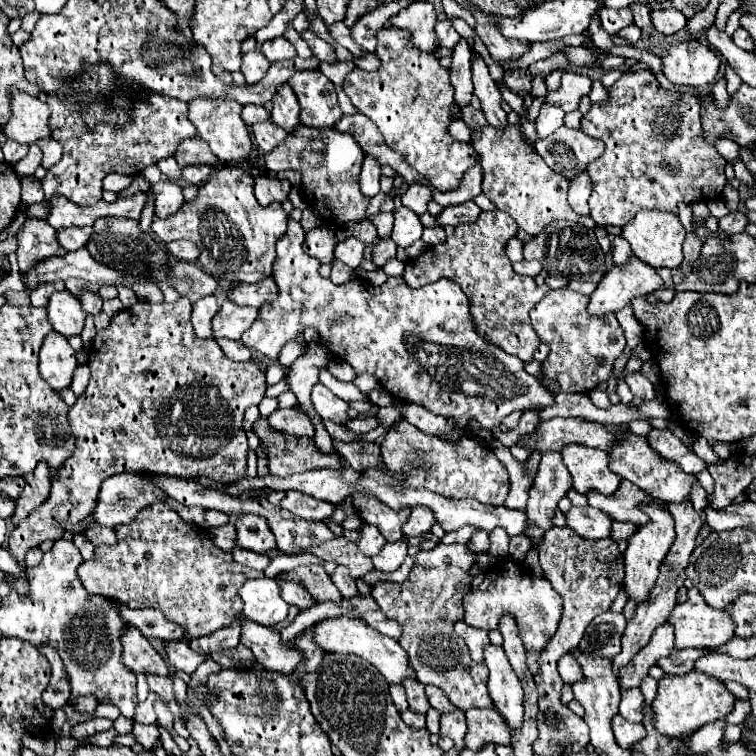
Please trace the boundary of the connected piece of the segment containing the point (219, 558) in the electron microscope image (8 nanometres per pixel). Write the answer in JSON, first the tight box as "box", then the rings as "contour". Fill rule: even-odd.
{"box":[76,503,258,639],"contour":[[[154,503],[144,507],[138,517],[134,517],[128,525],[118,525],[116,533],[116,545],[98,545],[94,549],[94,555],[88,561],[80,563],[76,573],[86,591],[106,595],[108,599],[116,599],[132,609],[158,607],[168,619],[186,627],[188,639],[194,639],[198,635],[210,635],[222,627],[228,627],[234,621],[234,615],[242,611],[242,599],[238,595],[238,589],[248,579],[258,577],[258,571],[250,571],[248,567],[234,563],[232,553],[218,549],[212,541],[212,535],[204,527],[184,523],[178,513],[172,511],[166,503]]]}

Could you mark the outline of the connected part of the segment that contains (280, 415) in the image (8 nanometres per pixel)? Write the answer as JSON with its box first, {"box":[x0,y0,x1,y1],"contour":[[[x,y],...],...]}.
{"box":[268,407,314,437],"contour":[[[296,407],[292,409],[278,409],[268,417],[268,423],[276,431],[284,431],[288,435],[304,435],[310,437],[314,435],[314,427],[310,419]]]}

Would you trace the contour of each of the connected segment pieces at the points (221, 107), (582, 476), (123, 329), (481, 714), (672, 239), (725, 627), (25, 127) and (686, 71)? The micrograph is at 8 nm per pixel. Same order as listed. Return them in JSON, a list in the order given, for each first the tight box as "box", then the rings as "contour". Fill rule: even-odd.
[{"box":[188,97,252,161],"contour":[[[196,97],[188,103],[188,115],[194,127],[198,129],[198,135],[210,145],[212,153],[222,161],[238,161],[248,157],[252,151],[252,139],[250,139],[250,129],[242,119],[242,105],[228,99],[228,97]]]},{"box":[560,443,620,495],"contour":[[[570,443],[560,451],[560,455],[572,475],[572,485],[578,493],[586,495],[586,491],[596,489],[602,495],[610,495],[618,489],[620,477],[608,469],[606,453],[602,449]]]},{"box":[8,297,266,565],"contour":[[[184,297],[176,303],[140,301],[130,309],[116,313],[110,327],[96,333],[90,351],[90,383],[68,413],[76,437],[76,451],[66,459],[62,471],[58,471],[58,479],[52,479],[50,497],[12,529],[8,549],[18,565],[24,563],[26,551],[38,547],[44,539],[60,539],[64,531],[58,529],[56,523],[76,523],[88,517],[96,507],[100,483],[116,473],[152,471],[186,479],[206,477],[220,485],[232,485],[246,477],[248,439],[242,427],[244,411],[262,401],[266,391],[264,373],[252,361],[230,361],[214,339],[198,339],[192,331],[190,311],[192,303]]]},{"box":[466,709,510,749],"contour":[[[468,709],[466,711],[468,733],[466,733],[466,747],[468,749],[482,749],[484,745],[510,745],[510,727],[498,709]]]},{"box":[622,211,686,269],"contour":[[[640,211],[630,223],[626,223],[622,227],[622,237],[630,243],[634,255],[654,269],[678,267],[682,263],[682,243],[684,243],[686,231],[676,215],[656,213],[656,211]]]},{"box":[666,587,734,649],"contour":[[[696,587],[688,589],[688,599],[682,605],[676,605],[674,611],[668,615],[666,623],[672,625],[674,629],[674,649],[714,649],[722,643],[726,643],[726,639],[734,637],[734,623],[730,623],[730,619],[726,619],[726,611],[720,609],[712,609],[700,595],[700,591]]]},{"box":[2,91,52,145],"contour":[[[12,91],[12,117],[2,127],[6,137],[20,145],[36,143],[38,139],[50,137],[52,129],[48,125],[50,107],[46,101],[32,97],[22,91]]]},{"box":[662,39,720,89],"contour":[[[686,39],[670,45],[662,59],[662,73],[674,85],[690,85],[704,89],[714,83],[720,69],[720,57],[704,43]]]}]

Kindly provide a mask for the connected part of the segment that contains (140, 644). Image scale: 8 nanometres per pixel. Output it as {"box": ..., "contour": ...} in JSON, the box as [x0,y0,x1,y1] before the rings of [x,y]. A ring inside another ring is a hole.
{"box":[122,627,170,677],"contour":[[[130,627],[126,631],[126,635],[122,637],[122,645],[124,645],[124,663],[134,673],[170,677],[168,665],[162,659],[162,655],[152,647],[152,643],[136,627]]]}

